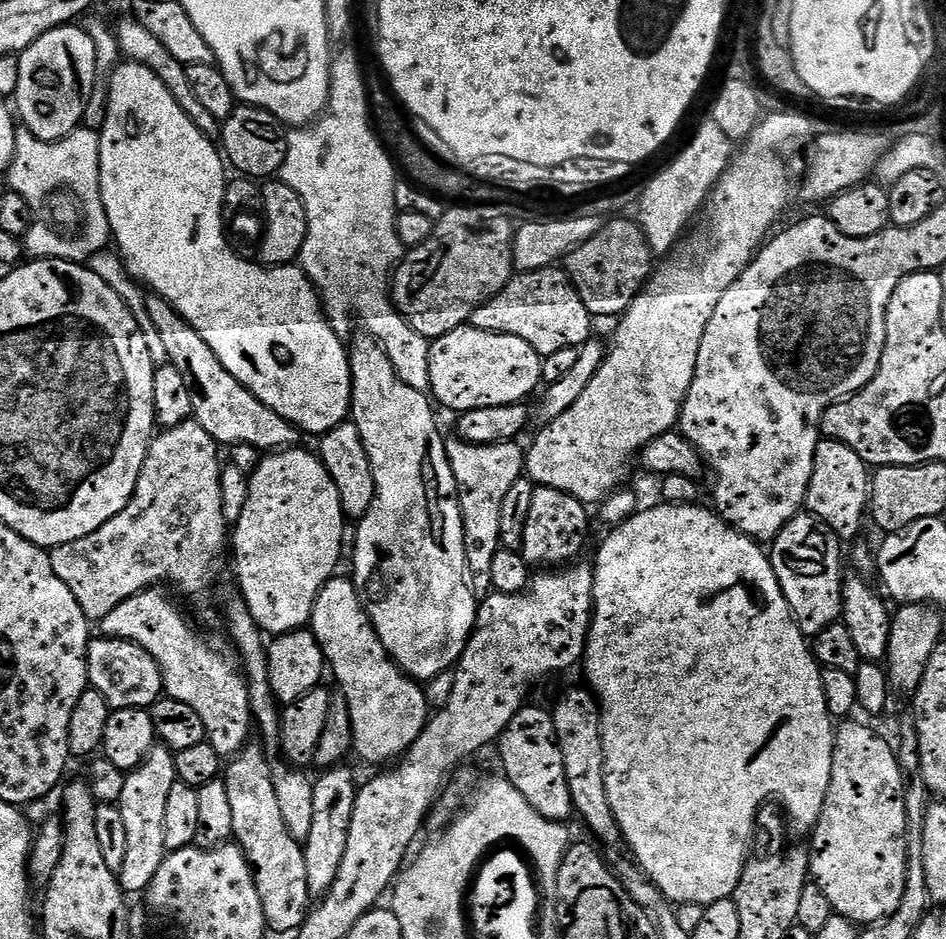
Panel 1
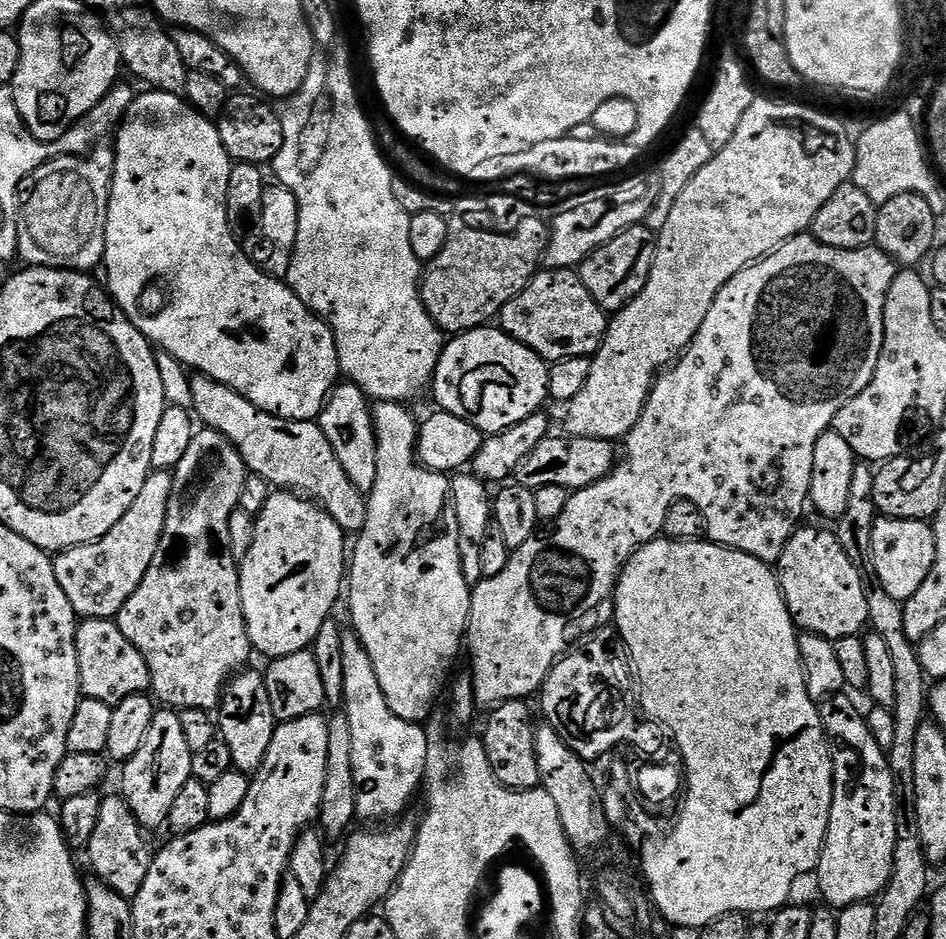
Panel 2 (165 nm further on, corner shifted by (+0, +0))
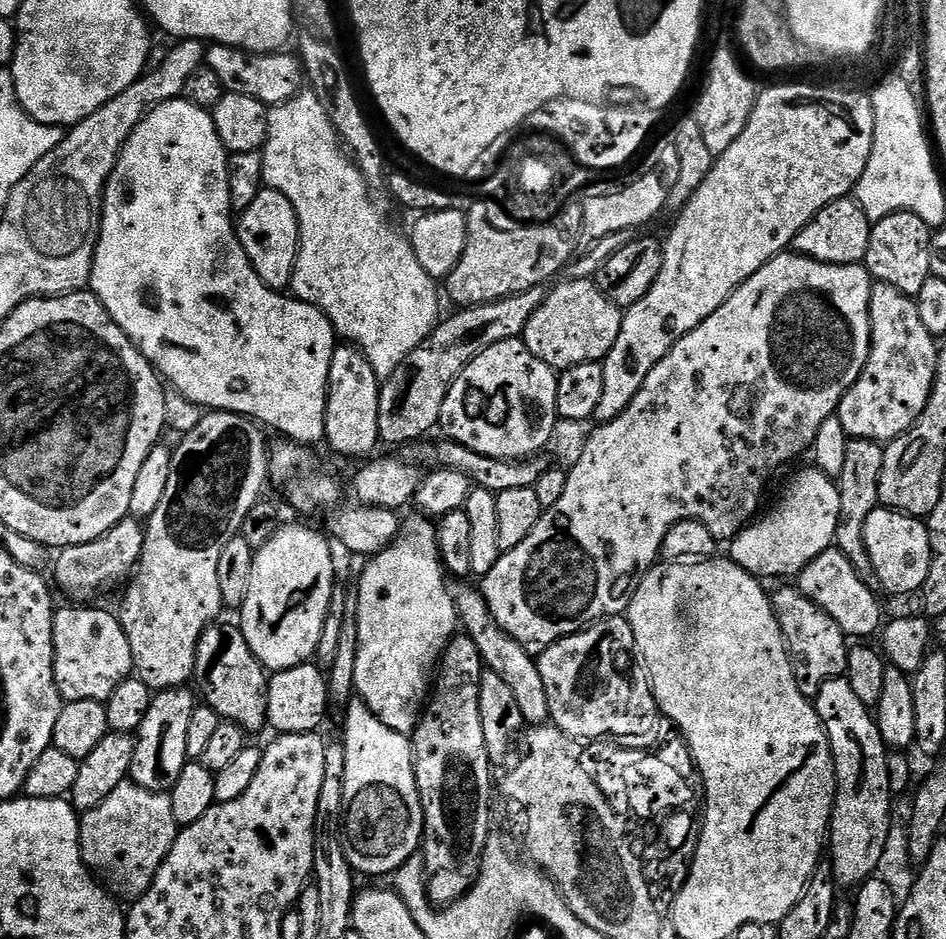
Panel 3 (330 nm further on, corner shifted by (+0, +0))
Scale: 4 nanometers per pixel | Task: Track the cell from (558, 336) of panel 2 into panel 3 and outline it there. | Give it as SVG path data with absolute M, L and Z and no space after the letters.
M564 278L560 282L556 289L553 287L549 291L534 314L530 314L522 337L525 346L530 354L534 354L534 358L557 370L603 361L614 342L618 342L624 312L611 304L592 280Z

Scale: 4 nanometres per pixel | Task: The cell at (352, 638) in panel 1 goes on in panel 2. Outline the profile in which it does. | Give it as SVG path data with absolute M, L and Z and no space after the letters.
M355 634L341 635L342 640L342 678L344 679L344 699L342 712L348 716L351 737L353 738L353 776L356 791L356 815L360 820L372 818L395 819L396 814L411 800L416 791L421 791L426 766L427 738L420 724L398 718L390 706L386 706L386 694L378 686L378 674L370 663L370 654L362 646Z

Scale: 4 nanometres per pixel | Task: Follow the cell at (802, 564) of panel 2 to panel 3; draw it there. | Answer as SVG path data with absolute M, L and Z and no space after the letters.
M835 546L818 554L818 558L814 558L814 562L807 564L798 573L798 587L802 594L806 594L806 598L810 598L810 602L814 602L822 610L826 610L826 614L830 614L830 618L834 618L834 622L838 622L838 626L843 630L845 636L872 638L881 631L882 619L880 620L880 604L876 601L877 593L868 588L866 582L862 582L862 578L858 578L854 566L850 566L850 562L846 562L846 558Z

